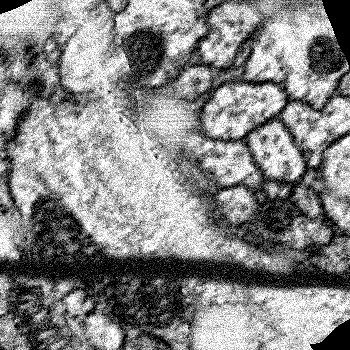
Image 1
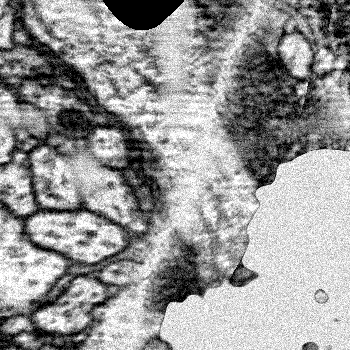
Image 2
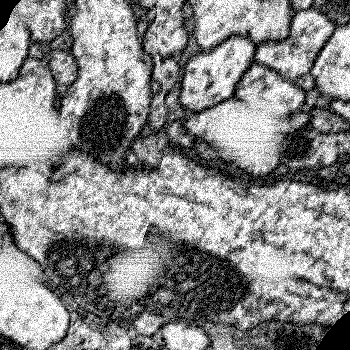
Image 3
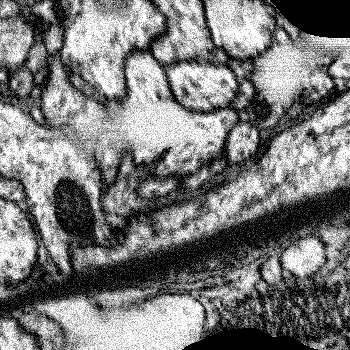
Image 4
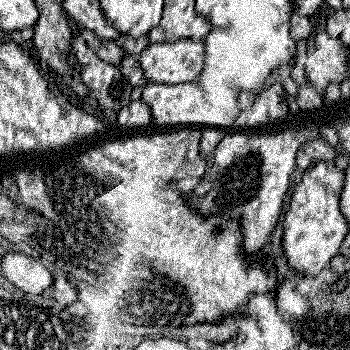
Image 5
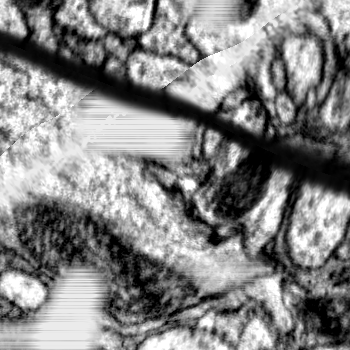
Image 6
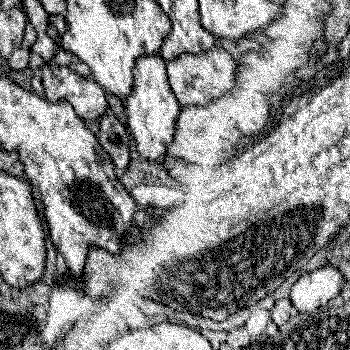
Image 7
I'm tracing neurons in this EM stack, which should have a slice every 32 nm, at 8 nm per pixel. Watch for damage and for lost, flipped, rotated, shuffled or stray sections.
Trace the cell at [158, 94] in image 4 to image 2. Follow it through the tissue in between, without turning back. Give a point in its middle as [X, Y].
[85, 237]

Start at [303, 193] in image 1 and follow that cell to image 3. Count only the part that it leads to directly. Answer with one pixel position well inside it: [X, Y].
[325, 121]

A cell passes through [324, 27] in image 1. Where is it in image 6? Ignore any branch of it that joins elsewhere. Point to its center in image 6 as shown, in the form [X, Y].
[250, 25]

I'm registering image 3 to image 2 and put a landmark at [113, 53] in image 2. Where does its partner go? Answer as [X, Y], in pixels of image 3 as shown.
[319, 228]

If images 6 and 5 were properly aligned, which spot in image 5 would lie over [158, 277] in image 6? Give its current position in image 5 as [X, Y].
[150, 283]

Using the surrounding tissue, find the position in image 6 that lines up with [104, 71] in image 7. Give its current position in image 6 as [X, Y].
[208, 97]

